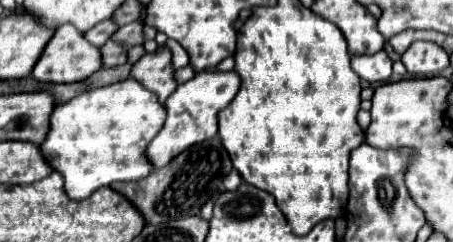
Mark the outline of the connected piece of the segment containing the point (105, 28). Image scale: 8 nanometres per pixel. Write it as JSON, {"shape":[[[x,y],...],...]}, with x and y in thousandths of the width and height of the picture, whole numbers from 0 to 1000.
{"shape":[[[227,87],[227,95],[210,103],[201,128],[192,128],[192,136],[188,136],[188,161],[192,161],[201,186],[223,194],[223,186],[227,186],[254,128],[258,128],[254,95],[245,95],[245,87]]]}

